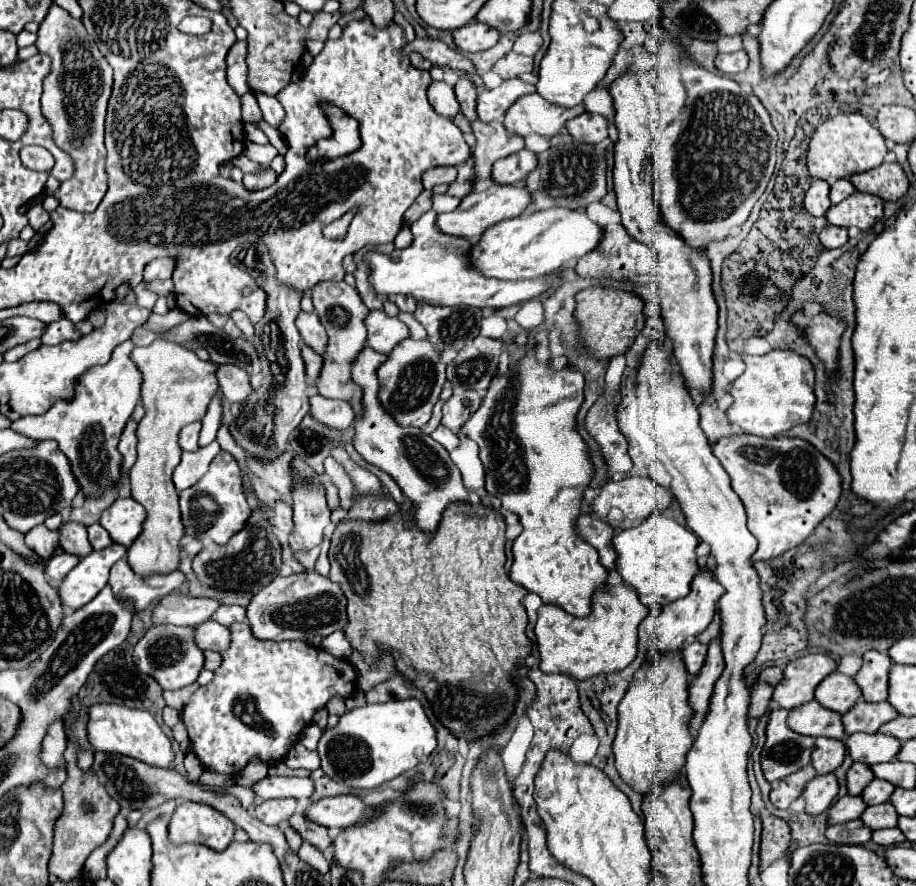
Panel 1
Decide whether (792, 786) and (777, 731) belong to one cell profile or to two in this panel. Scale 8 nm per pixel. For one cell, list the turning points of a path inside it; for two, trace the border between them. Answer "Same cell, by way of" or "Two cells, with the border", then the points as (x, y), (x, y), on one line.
Two cells, with the border (774, 784), (787, 778), (790, 774), (795, 774), (798, 770), (811, 765)

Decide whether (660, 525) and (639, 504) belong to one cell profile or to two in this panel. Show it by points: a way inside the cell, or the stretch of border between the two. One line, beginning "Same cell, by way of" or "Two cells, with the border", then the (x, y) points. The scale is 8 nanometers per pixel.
Two cells, with the border (616, 532), (633, 528), (635, 525), (644, 522), (654, 512), (666, 512)

